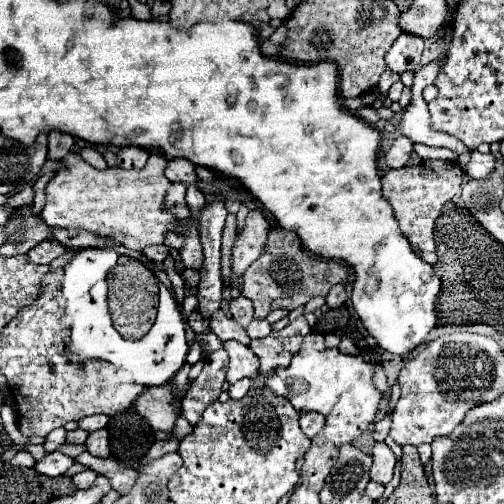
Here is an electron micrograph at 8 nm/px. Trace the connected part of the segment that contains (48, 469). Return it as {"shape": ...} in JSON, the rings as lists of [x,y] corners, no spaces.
{"shape":[[[52,452],[52,454],[48,454],[46,458],[38,460],[38,462],[34,464],[34,470],[36,470],[38,474],[46,474],[46,476],[50,476],[50,478],[56,478],[56,476],[62,476],[72,464],[74,464],[74,460],[72,460],[70,456],[66,456],[66,454],[62,454],[62,452]]]}

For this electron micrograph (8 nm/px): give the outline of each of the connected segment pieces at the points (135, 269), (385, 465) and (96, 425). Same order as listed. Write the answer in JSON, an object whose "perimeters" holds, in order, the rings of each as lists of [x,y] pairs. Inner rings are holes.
{"perimeters":[[[[120,256],[116,266],[106,276],[110,288],[110,314],[114,328],[122,334],[122,338],[138,340],[142,338],[156,320],[158,308],[158,280],[148,266],[130,256]]],[[[376,442],[376,446],[372,448],[372,458],[374,458],[374,464],[370,470],[372,480],[380,484],[388,484],[392,480],[392,472],[396,464],[394,452],[384,442]]],[[[86,416],[86,418],[82,418],[80,422],[78,422],[78,426],[82,428],[82,430],[86,430],[86,432],[94,432],[94,430],[100,430],[100,428],[104,428],[108,424],[108,416]]]]}

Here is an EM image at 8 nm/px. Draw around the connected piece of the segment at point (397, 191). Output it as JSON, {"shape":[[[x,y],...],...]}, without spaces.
{"shape":[[[426,160],[418,166],[404,166],[400,170],[388,170],[382,176],[382,190],[388,196],[392,208],[396,210],[396,218],[402,226],[404,236],[410,240],[424,262],[436,264],[436,242],[434,242],[434,224],[440,216],[442,206],[452,200],[464,184],[464,172],[456,162],[448,160]]]}

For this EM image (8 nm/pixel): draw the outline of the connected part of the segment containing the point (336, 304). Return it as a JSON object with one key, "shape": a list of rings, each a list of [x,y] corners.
{"shape":[[[336,284],[330,292],[328,292],[328,296],[326,296],[326,304],[330,306],[330,308],[340,308],[342,304],[346,302],[346,290],[344,284]]]}

